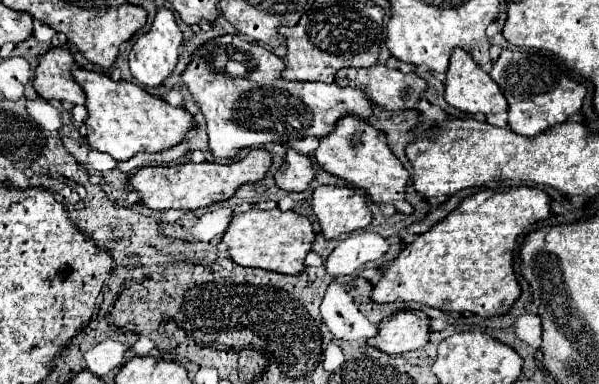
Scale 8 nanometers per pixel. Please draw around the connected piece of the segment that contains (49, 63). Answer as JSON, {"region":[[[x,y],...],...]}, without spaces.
{"region":[[[51,49],[39,59],[39,67],[35,71],[33,87],[35,91],[51,101],[69,101],[73,105],[85,105],[87,97],[83,95],[83,89],[73,79],[71,67],[75,65],[75,59],[71,51],[67,49]]]}

